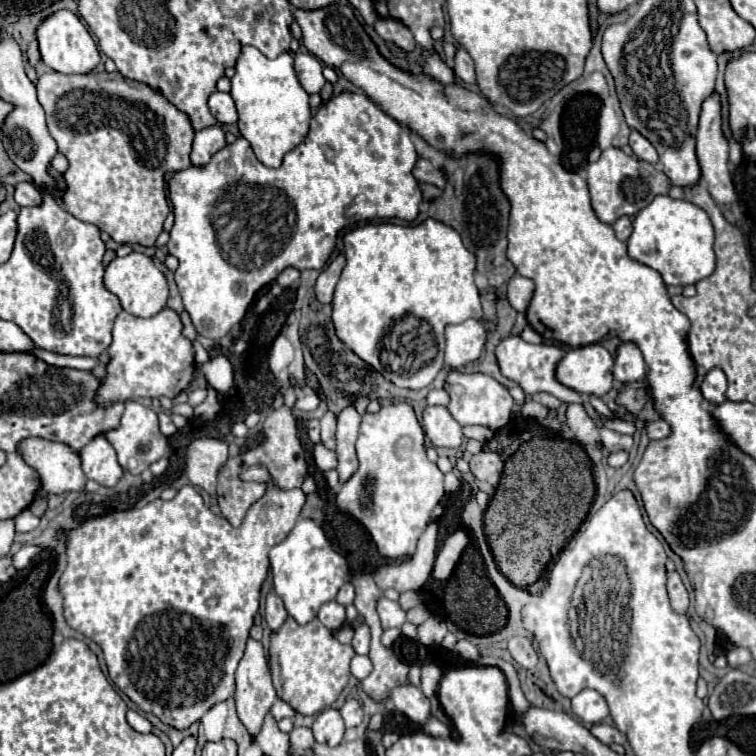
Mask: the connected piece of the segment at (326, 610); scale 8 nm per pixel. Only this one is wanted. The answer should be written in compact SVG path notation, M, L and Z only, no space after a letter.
M337 601L325 603L325 605L319 609L317 619L319 619L327 629L339 631L339 629L345 625L345 607L339 605Z

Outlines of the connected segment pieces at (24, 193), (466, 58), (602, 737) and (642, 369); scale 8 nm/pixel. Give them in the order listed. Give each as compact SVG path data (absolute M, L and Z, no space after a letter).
M21 181L15 185L15 201L21 205L21 207L33 207L33 205L39 205L39 191L33 183L29 181Z
M457 47L455 59L453 59L453 73L455 73L463 83L475 83L473 59L471 59L471 55L469 55L463 47Z
M595 723L589 729L601 743L625 743L625 735L617 731L615 727L609 727L605 723Z
M621 341L615 353L615 367L613 367L615 381L629 383L629 381L639 381L645 379L647 375L647 365L643 361L643 355L639 347L633 341Z

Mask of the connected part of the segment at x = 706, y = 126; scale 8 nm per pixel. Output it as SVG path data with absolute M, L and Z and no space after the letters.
M711 93L701 107L701 117L699 117L699 129L697 129L697 159L701 165L701 177L707 181L707 189L711 197L719 205L727 205L737 201L731 173L729 173L729 143L723 135L723 119L721 119L721 97L719 93Z

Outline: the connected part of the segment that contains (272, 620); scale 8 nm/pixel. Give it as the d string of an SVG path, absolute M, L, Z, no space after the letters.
M271 591L267 595L267 601L265 601L265 621L267 621L269 629L271 631L279 631L279 627L285 623L287 617L289 615L287 615L287 611L283 607L283 601Z

